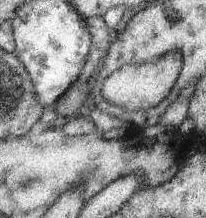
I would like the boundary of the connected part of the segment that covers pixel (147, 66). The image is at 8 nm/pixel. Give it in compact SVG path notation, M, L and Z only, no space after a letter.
M181 52L166 54L163 59L154 62L143 62L143 64L131 64L113 72L107 80L102 82L101 94L109 104L123 108L131 112L147 110L165 100L173 86L179 80L179 70L183 68L184 58Z

